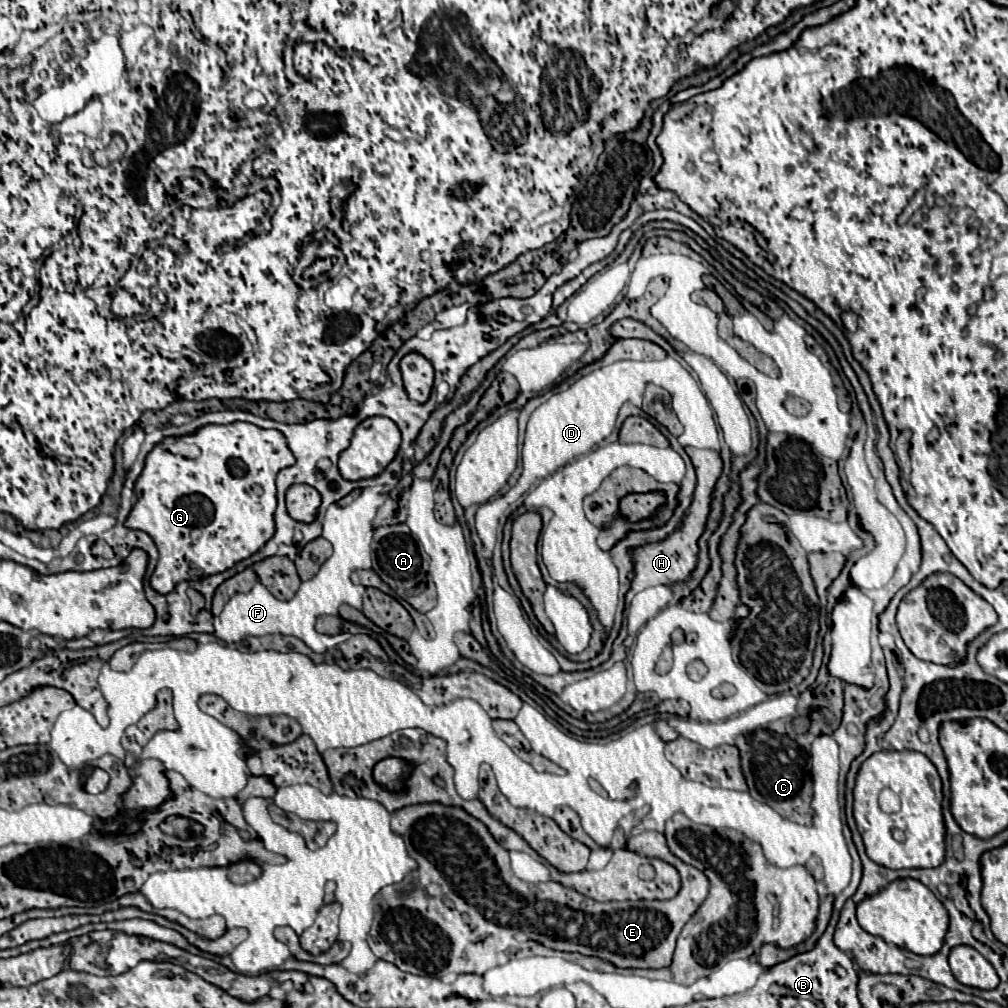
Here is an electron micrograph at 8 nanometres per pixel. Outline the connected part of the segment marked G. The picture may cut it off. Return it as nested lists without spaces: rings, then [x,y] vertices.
[[[242,421],[228,423],[228,425],[204,425],[204,427],[196,429],[192,435],[184,435],[184,437],[180,437],[180,439],[182,439],[184,443],[194,443],[194,445],[198,445],[200,457],[196,457],[196,459],[186,459],[186,457],[182,457],[182,455],[170,453],[170,451],[164,447],[164,443],[158,443],[158,445],[146,455],[144,469],[142,469],[140,477],[136,479],[136,485],[134,485],[134,489],[138,491],[138,501],[134,503],[130,515],[128,515],[126,521],[124,521],[126,527],[130,527],[130,529],[140,529],[140,531],[148,533],[148,535],[154,539],[156,547],[158,547],[158,565],[156,565],[156,569],[154,569],[154,573],[152,573],[152,577],[150,577],[150,585],[152,585],[158,593],[162,593],[162,595],[170,593],[170,591],[176,587],[176,583],[180,583],[182,579],[190,579],[190,581],[192,581],[192,579],[196,579],[196,577],[202,579],[202,577],[206,577],[206,575],[214,575],[214,573],[218,573],[218,571],[226,571],[226,569],[230,569],[234,563],[238,563],[238,561],[250,557],[254,551],[258,551],[258,549],[266,543],[266,539],[270,539],[270,537],[274,535],[274,507],[276,507],[276,483],[274,483],[274,481],[276,481],[276,475],[278,475],[280,469],[290,467],[290,465],[294,465],[294,461],[296,461],[294,455],[292,455],[292,451],[288,449],[286,437],[284,437],[280,431],[276,431],[276,429],[260,429],[260,427],[252,425],[252,423],[242,423]]]

